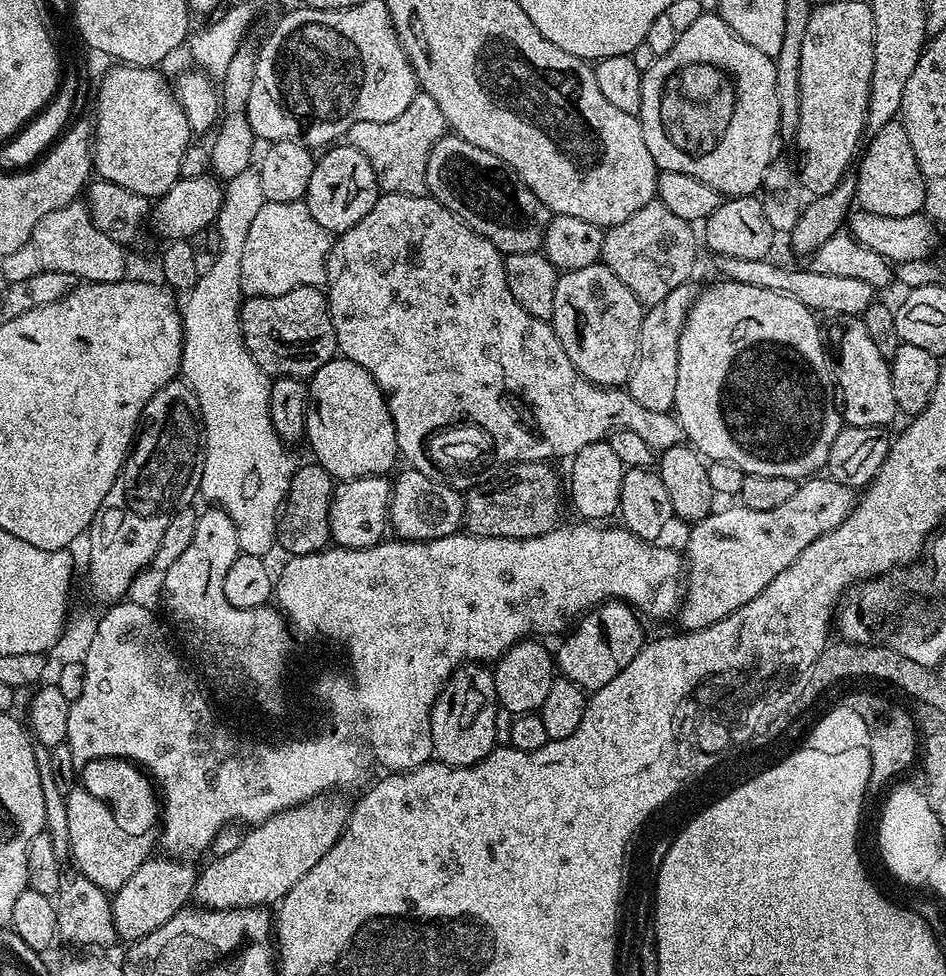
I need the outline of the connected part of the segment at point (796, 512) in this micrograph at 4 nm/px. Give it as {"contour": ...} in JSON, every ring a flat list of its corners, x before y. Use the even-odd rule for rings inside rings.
{"contour":[[808,478,790,494,790,499,783,506,774,510,750,510,743,506,724,508,709,512,706,518,691,525,692,533,688,536,688,556,686,552,686,583,682,588,682,599,678,609,678,621,684,632,697,632,709,628,714,622,726,618,734,610,746,606,750,598,758,598,814,538,822,538,834,530,850,514,854,503,853,489,842,486,831,478]]}

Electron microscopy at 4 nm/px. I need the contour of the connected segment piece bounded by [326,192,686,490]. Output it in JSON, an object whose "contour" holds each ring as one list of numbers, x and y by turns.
{"contour":[[386,192,374,202,374,210,358,222,350,230,339,233,335,237,332,253,328,255,328,283,326,285,328,297,328,313,334,326,336,346,339,355,350,362,358,362,374,378,374,382,382,390,382,394,388,403,390,418,394,422,394,434,400,447,399,455,404,456,411,467,416,468,422,474,426,474,435,480,443,480,444,483,457,490,468,490,473,487,472,475,438,474,438,469,429,461,427,446,428,435,431,431,438,431,440,426,449,425,452,422,478,422,487,432,494,437,494,445,500,451,503,465,518,464,522,460,539,460,541,462,556,462,559,456,571,458,575,456,582,446,590,446,590,442,598,442,605,439,618,428,634,430,644,441,646,446,652,448,653,453,665,452,670,446,685,443,686,437,682,426,676,421,672,412,659,412,658,410,646,410,646,406,634,402,634,398,620,388,604,388,600,384,590,382,580,373,566,358,566,350,562,350,562,342,558,342,556,331,551,323,546,320,534,318,534,314,526,314,518,302,514,302,514,294,510,294,510,286,506,286,506,270,504,269,504,256,500,249,485,238,479,236,475,230,469,228,464,221,456,217,446,206,442,206,431,196,407,196,406,194,394,194]]}

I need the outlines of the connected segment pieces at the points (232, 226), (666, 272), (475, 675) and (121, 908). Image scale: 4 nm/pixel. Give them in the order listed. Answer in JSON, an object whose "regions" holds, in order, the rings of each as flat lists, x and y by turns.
{"regions":[[[249,170,238,174,238,178,223,185,222,206,216,215,214,233,220,239,220,249,212,260,212,265,201,271,198,282,186,294,180,308,180,319,184,322,184,345,180,359,179,375,183,383,194,390,202,410,204,423,204,465,200,479,201,497,208,499,209,505,226,510,230,514,231,531,236,531,239,551,245,556,267,557,268,551,276,544,276,520,280,507,284,505,290,482,298,467,298,460,292,457,293,449,278,438,274,422,270,422,270,377,254,362,240,329,240,275,242,274,242,246,246,246,246,233,254,223,254,217,264,205,262,182,259,171]],[[659,202,647,204,630,214,626,222,618,222,605,231,600,260,618,274,622,286,629,288,641,306,657,304,670,290,689,283,688,275,696,264,696,240,698,244,697,233,695,236,692,228,689,221,678,218,678,214,666,210]],[[480,662,459,664,444,681,444,689,432,707,430,730,435,759,455,768,468,768,485,760,498,744,496,712,498,701,493,669]],[[160,854,157,860,146,858,130,878,120,888,115,889,111,897,112,917,116,927,116,935,121,941,141,940,162,926,162,922,170,922,176,912,193,899,196,891,197,865,187,864,187,859,173,858,168,854]]]}

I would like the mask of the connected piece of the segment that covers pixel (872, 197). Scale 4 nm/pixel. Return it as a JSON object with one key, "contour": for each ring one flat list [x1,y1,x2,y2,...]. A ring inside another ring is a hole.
{"contour":[[899,119,892,120,886,126,882,126,882,130,871,133,867,144,854,172,856,178,855,203,863,211,882,214,886,218,906,218,915,212,923,213,922,170,918,166,918,158,914,158,914,146,910,146,910,137,906,135,906,130]]}

